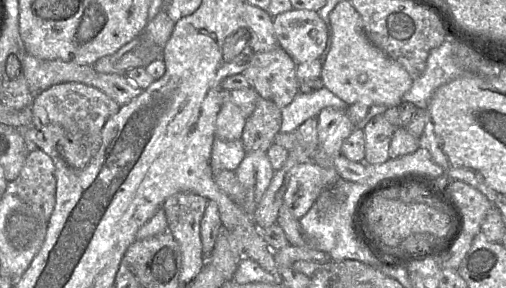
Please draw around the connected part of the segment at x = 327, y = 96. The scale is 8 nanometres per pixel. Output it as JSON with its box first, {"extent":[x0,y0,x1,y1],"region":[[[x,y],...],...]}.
{"extent":[280,87,348,133],"region":[[[325,87],[311,93],[298,91],[291,103],[281,108],[280,131],[283,133],[294,132],[307,119],[318,117],[324,108],[346,111],[348,105]]]}

